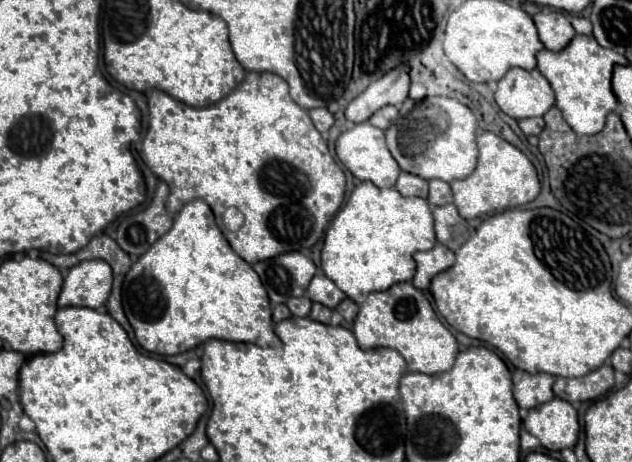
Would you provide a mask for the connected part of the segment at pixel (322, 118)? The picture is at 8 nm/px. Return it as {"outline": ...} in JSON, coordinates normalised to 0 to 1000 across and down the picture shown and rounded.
{"outline":[[[513,232],[494,236],[494,240],[491,240],[491,258],[494,258],[497,275],[500,275],[506,288],[519,288],[519,279],[528,271],[528,249],[525,249],[519,236],[513,236]]]}

